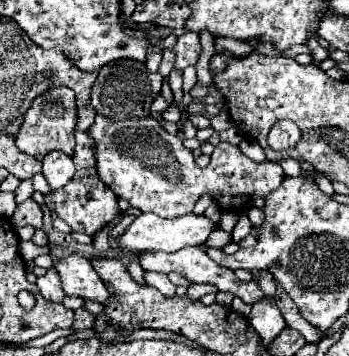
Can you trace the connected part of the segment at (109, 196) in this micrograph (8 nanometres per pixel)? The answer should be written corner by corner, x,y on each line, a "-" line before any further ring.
87,131
75,133
73,161
75,161
75,169
77,169
75,177
65,187
45,195
45,205
51,211
55,211
59,215
59,219
63,219
67,225
71,225
73,231
95,235
105,223
113,221
119,215
119,207
117,207
115,193
111,193
111,189
97,177
95,157
93,157
93,139
89,137

